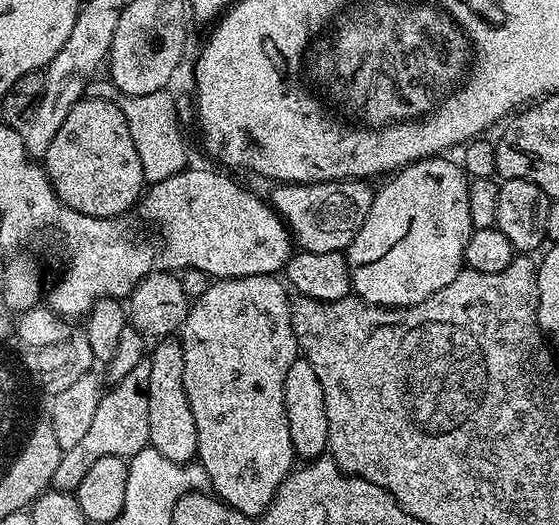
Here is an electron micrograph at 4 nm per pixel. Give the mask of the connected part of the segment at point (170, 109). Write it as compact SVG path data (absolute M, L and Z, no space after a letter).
M169 90L149 91L142 95L123 96L119 107L128 123L128 131L136 153L140 156L141 168L147 184L159 183L177 172L185 170L186 143L178 121L175 99Z

